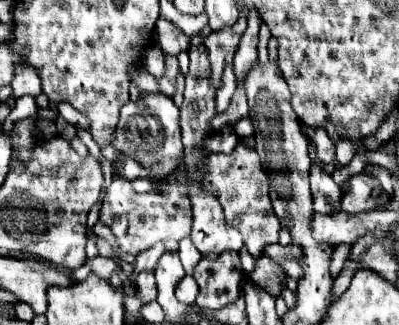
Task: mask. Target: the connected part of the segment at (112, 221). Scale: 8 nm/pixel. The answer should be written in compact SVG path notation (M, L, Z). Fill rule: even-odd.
M186 172L182 183L176 183L174 179L159 180L160 185L157 189L140 195L132 191L128 179L124 177L112 179L112 185L108 187L106 201L100 213L100 221L112 229L122 251L130 255L140 255L142 251L150 249L156 243L162 243L166 247L166 253L178 251L180 239L188 237L192 229L192 203L185 181Z

